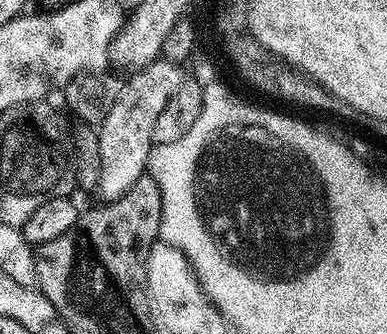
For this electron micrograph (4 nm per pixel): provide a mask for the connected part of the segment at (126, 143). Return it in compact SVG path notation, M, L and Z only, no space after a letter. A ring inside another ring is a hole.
M163 56L155 62L148 63L131 75L129 82L120 87L120 95L114 100L114 108L106 116L106 120L98 127L100 136L100 155L102 156L102 176L99 193L111 200L122 196L134 184L134 180L145 177L148 154L154 145L152 133L154 120L158 120L162 108L186 81L186 75L179 70L175 61Z

